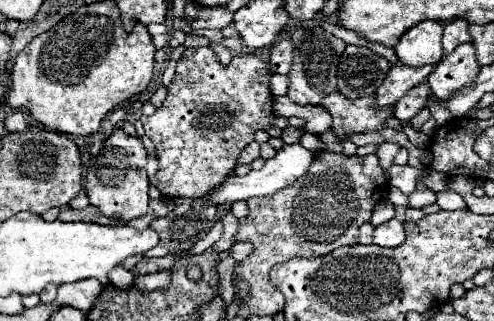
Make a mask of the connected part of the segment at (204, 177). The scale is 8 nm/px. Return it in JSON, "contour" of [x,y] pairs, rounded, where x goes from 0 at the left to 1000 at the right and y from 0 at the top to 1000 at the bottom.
{"contour":[[[427,146],[374,153],[358,190],[350,259],[338,271],[338,308],[306,358],[285,364],[298,427],[310,439],[322,477],[322,533],[302,558],[310,583],[334,614],[383,614],[403,620],[476,520],[488,470],[516,439],[516,408],[545,408],[553,396],[553,296],[545,283],[549,202],[520,171],[480,171],[464,202],[451,202]]]}

